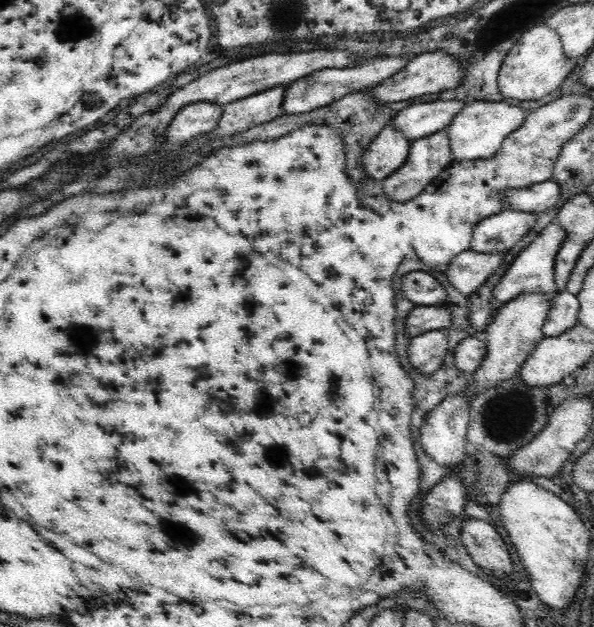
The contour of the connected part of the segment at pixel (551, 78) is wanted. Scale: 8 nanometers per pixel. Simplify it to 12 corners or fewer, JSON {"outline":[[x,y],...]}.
{"outline":[[527,30],[497,66],[502,100],[540,100],[575,66],[558,33]]}

